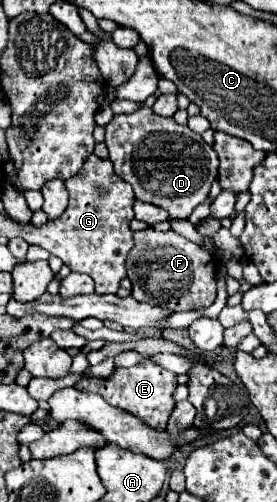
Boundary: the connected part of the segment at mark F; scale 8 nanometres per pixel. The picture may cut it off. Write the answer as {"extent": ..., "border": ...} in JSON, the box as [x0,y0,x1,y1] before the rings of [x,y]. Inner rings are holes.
{"extent":[125,227,217,311],"border":[[[153,227],[135,231],[135,247],[127,253],[125,267],[127,279],[133,283],[131,295],[155,307],[169,311],[207,309],[217,297],[217,259],[213,253],[203,251],[193,241],[177,235],[173,229],[167,233],[155,231]]]}

